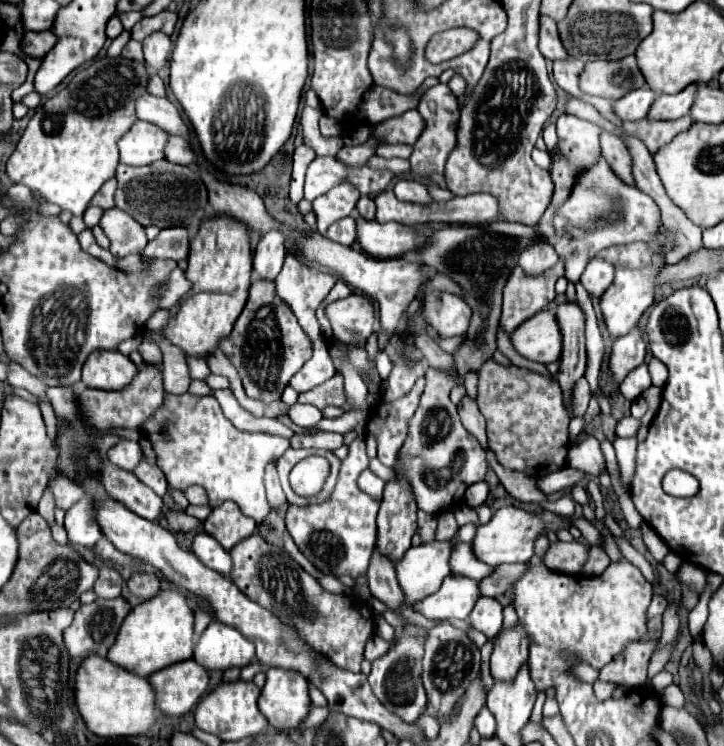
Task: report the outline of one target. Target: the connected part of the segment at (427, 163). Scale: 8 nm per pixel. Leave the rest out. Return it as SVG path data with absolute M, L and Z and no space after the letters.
M436 84L432 88L428 88L418 104L418 112L426 122L424 132L420 134L418 142L414 144L414 152L410 156L410 164L412 164L412 172L414 174L432 174L432 172L444 172L444 164L448 154L452 152L454 144L456 144L456 124L458 124L458 98L452 94L452 90L446 84Z

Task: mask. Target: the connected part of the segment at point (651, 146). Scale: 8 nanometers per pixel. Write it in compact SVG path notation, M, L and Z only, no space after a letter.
M690 116L678 118L678 120L652 120L652 118L644 118L640 122L630 122L630 126L626 126L626 130L640 138L648 150L654 154L658 152L658 148L662 148L664 144L668 144L678 132L688 130L692 124Z

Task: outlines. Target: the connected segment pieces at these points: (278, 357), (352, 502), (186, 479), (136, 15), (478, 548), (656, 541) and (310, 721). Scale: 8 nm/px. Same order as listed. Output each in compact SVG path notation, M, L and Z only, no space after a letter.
M254 280L246 308L238 316L230 336L222 340L220 350L236 366L246 394L264 402L280 398L290 378L312 356L310 338L300 328L292 310L274 294L274 282L264 280Z
M356 438L348 446L348 456L342 460L338 482L322 504L296 506L290 504L286 512L286 528L294 538L300 552L324 574L332 576L364 576L370 566L370 556L376 544L376 514L380 508L380 498L362 492L356 484L358 474L366 468L366 446L364 438Z
M168 394L162 408L146 422L144 432L154 446L158 466L166 474L166 480L172 488L186 490L188 486L198 484L206 488L210 506L234 500L240 510L256 522L262 522L268 516L270 508L262 478L266 466L290 448L286 438L242 432L234 428L230 420L226 420L214 396L190 394Z
M138 11L117 14L120 16L124 29L129 31L137 22L139 22L144 17L144 14Z
M504 506L498 508L488 524L478 526L476 538L472 542L474 554L478 560L500 566L500 564L514 564L514 562L528 562L534 556L534 540L542 534L546 534L548 526L544 520L540 520L536 514L526 512L516 506Z
M642 522L642 540L644 540L644 544L648 546L648 550L650 550L650 554L658 560L658 562L662 562L662 558L670 552L670 548L654 534L654 530L646 524L646 522Z
M312 708L306 716L306 720L302 722L302 728L318 728L326 718L328 718L328 710L326 708Z

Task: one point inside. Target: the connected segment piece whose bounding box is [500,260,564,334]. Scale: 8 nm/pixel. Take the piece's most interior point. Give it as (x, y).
(523, 296)

